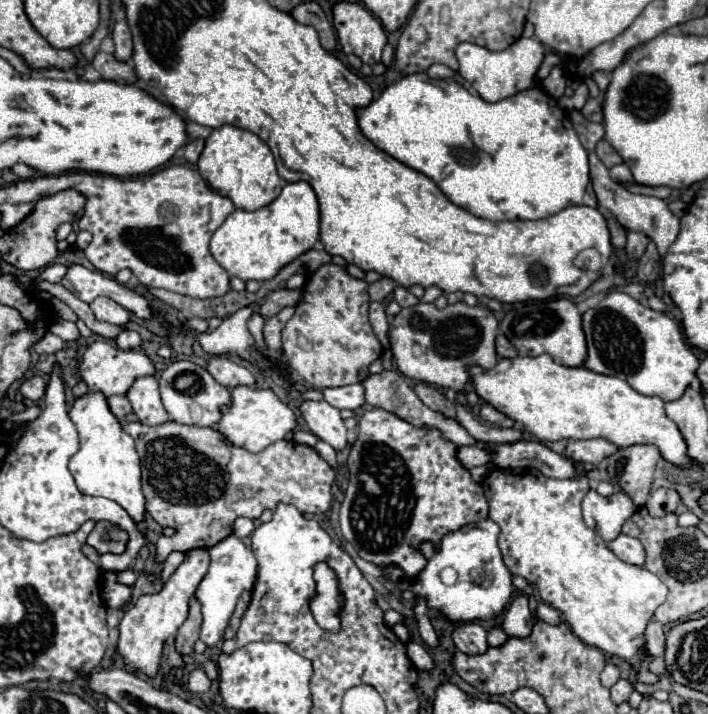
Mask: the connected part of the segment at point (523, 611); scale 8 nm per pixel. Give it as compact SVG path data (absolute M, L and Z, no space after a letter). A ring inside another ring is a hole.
M518 593L516 599L510 603L502 629L506 631L508 637L528 637L532 629L532 613L528 607L528 595Z

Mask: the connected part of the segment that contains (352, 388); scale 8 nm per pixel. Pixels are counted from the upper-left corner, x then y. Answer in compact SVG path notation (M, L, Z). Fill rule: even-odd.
M360 383L336 387L336 389L322 389L324 401L336 409L358 409L364 405L364 387Z

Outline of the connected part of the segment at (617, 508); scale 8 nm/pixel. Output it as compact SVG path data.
M590 491L584 497L584 511L586 511L586 515L590 511L588 517L594 517L596 529L606 543L614 541L620 535L622 525L636 509L638 509L638 505L622 491L610 495L610 497L602 497L596 491Z

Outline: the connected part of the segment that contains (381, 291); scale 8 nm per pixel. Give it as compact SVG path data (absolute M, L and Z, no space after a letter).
M380 277L376 283L370 285L370 301L384 301L388 295L392 295L396 283L390 277Z

